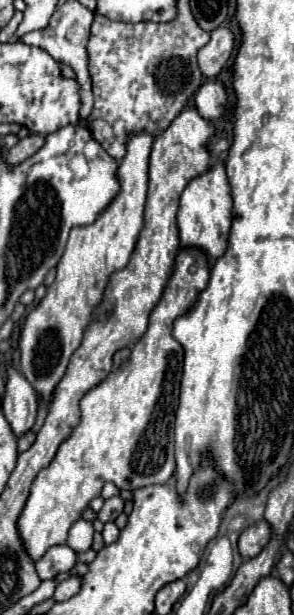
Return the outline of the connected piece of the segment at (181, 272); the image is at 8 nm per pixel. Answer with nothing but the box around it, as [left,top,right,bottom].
[18,248,208,560]

